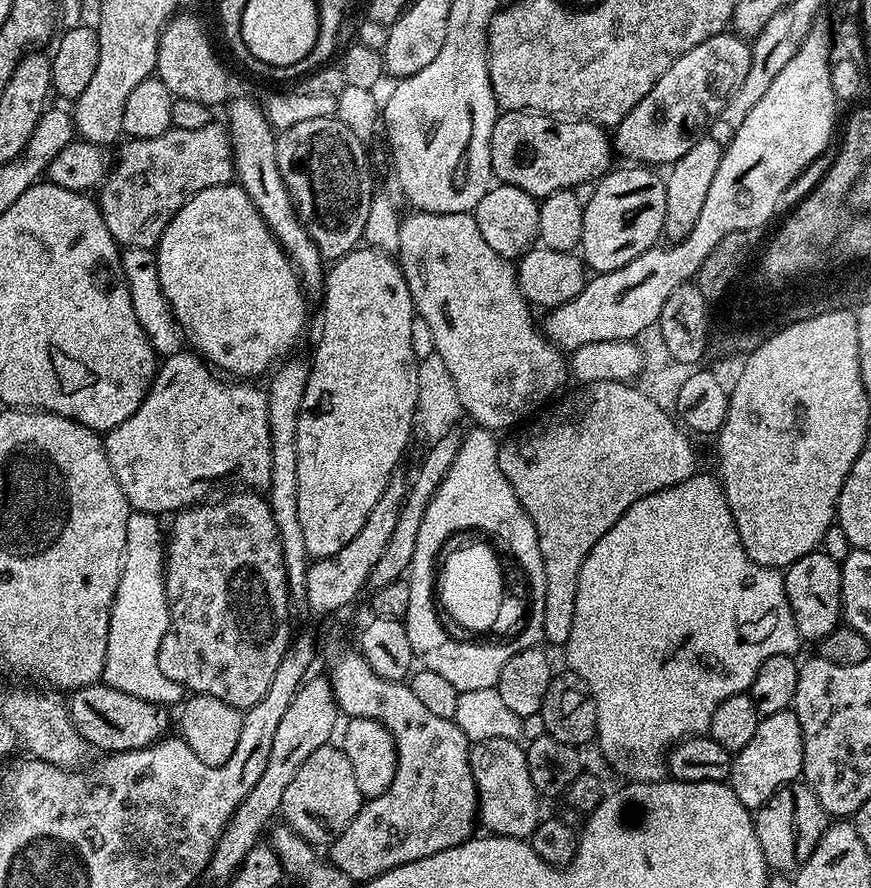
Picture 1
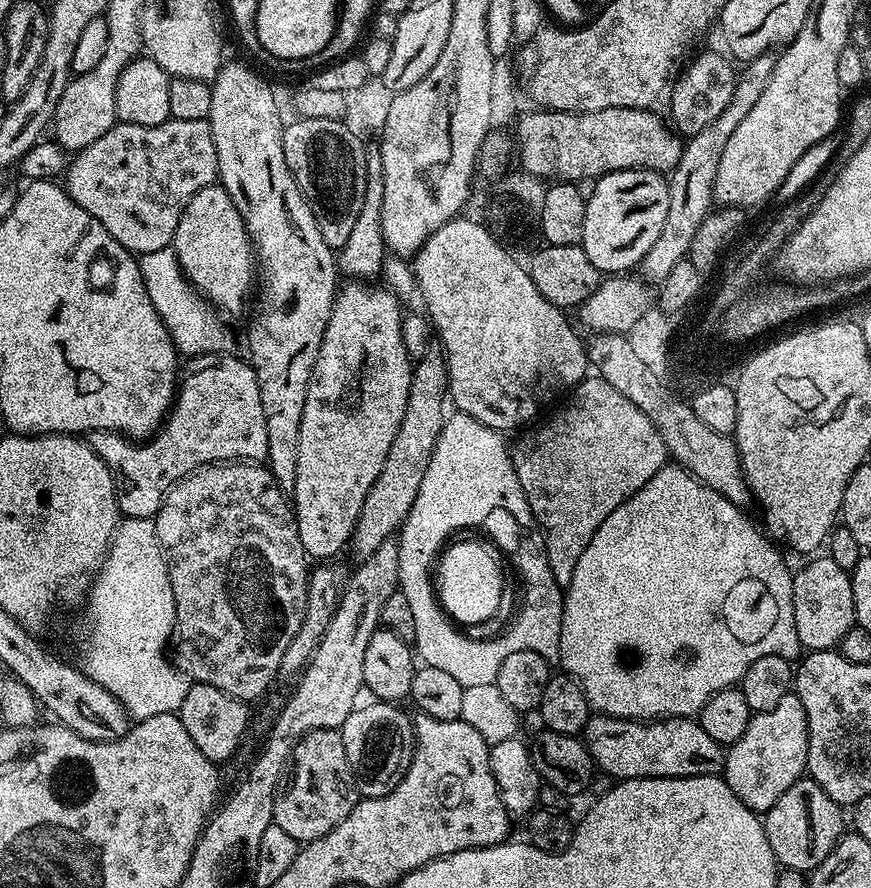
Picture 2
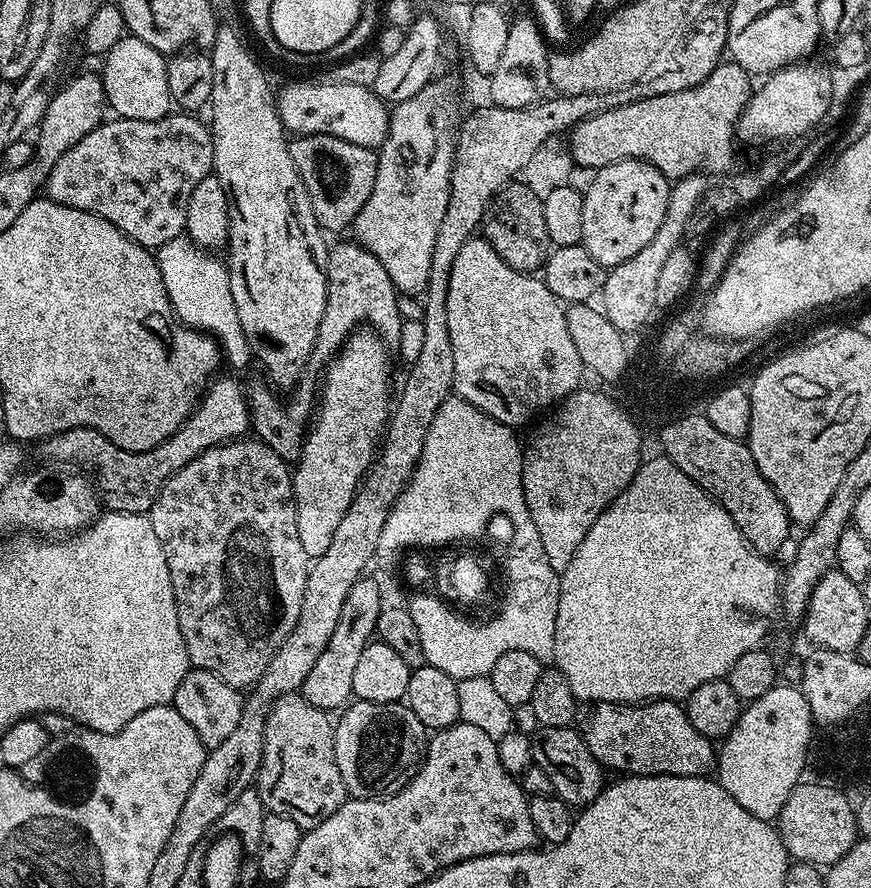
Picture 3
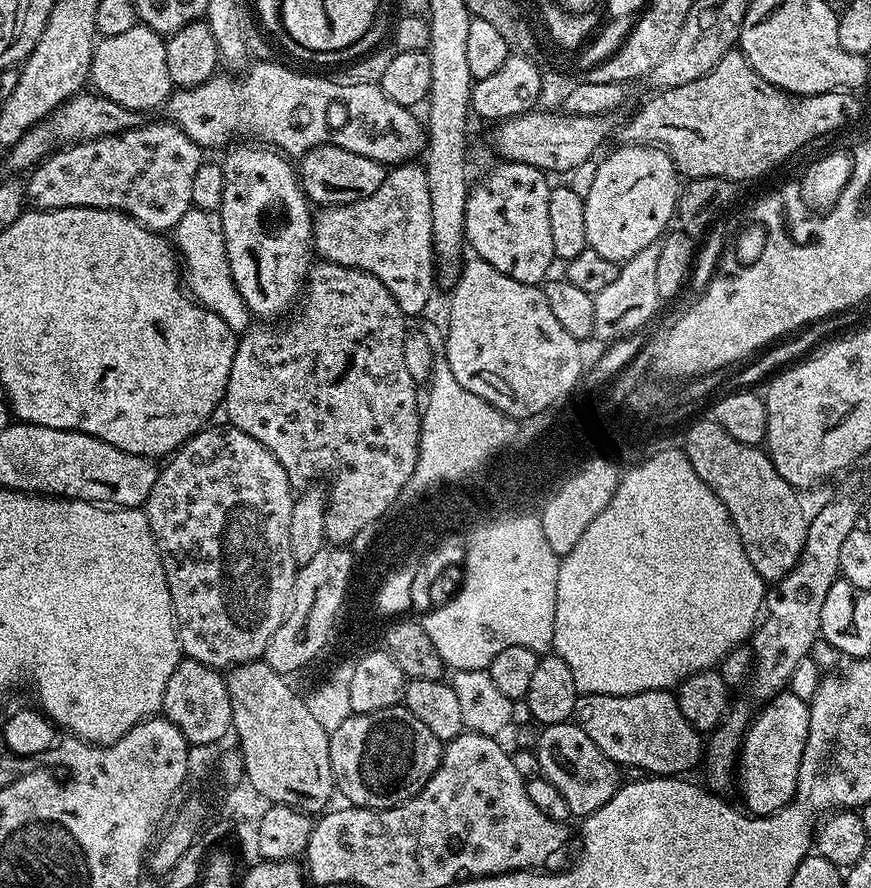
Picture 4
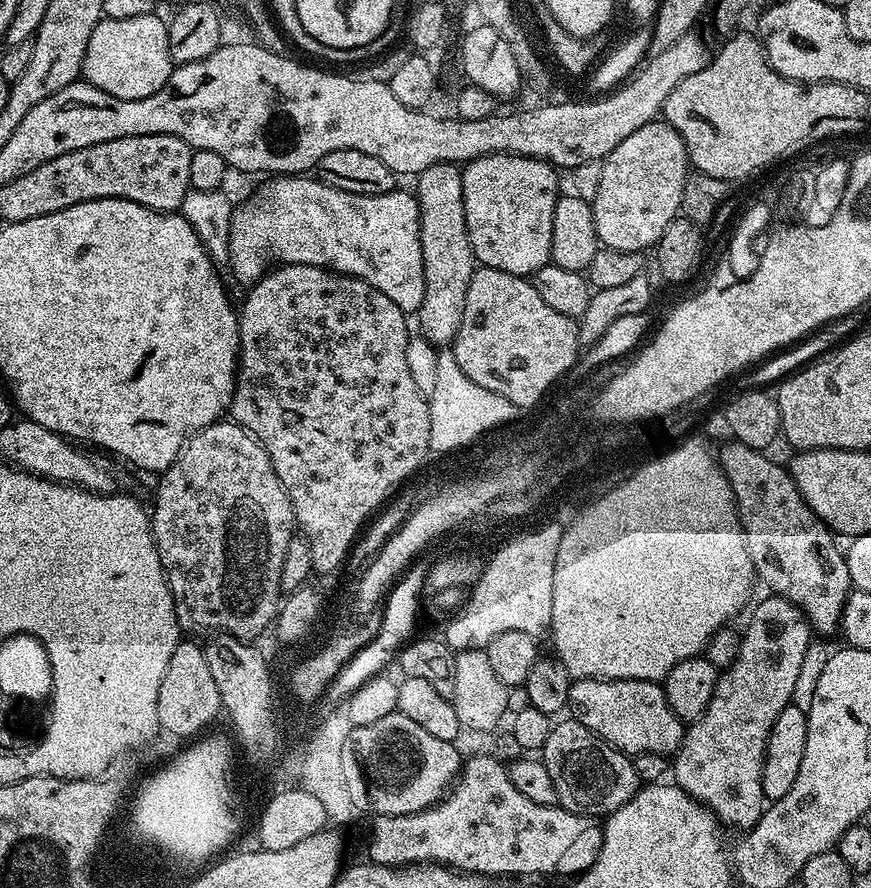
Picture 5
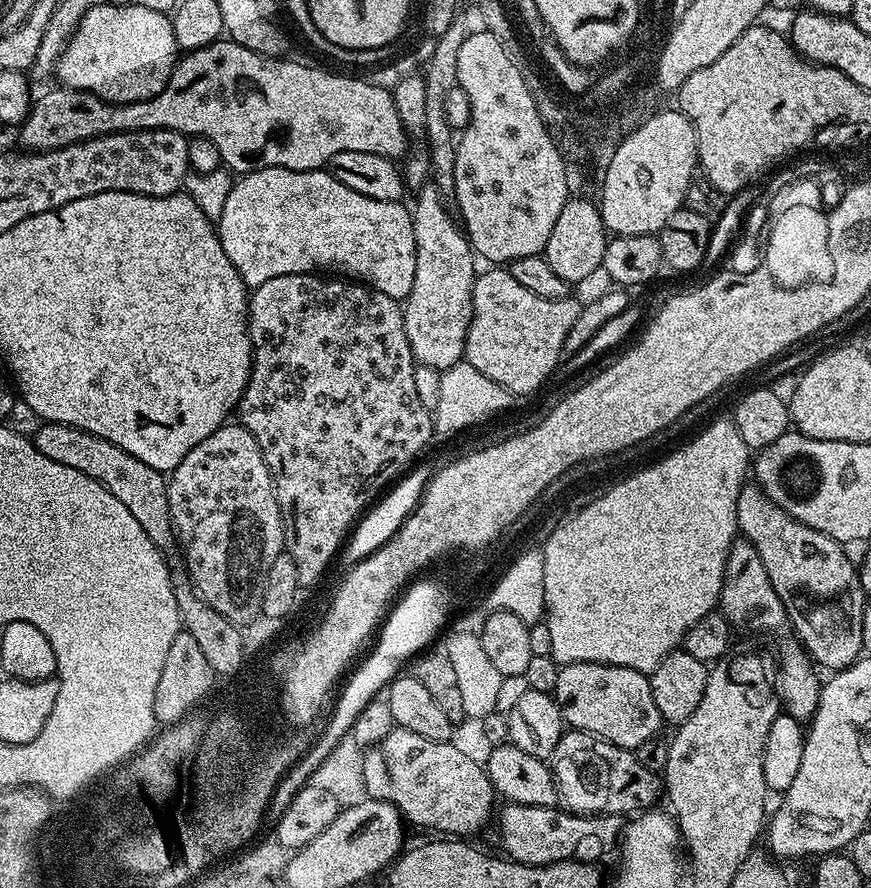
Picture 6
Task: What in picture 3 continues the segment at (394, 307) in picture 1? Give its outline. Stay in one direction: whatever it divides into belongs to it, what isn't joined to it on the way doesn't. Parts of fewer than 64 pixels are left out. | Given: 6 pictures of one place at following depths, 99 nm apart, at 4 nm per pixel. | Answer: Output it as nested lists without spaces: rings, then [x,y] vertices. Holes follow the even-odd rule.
[[[357,330],[352,333],[344,342],[343,348],[327,361],[324,372],[324,385],[318,388],[318,403],[314,408],[314,415],[310,420],[310,427],[307,429],[304,437],[304,447],[300,450],[300,458],[295,461],[294,471],[292,472],[292,497],[296,503],[296,521],[298,522],[298,539],[302,542],[302,550],[306,550],[309,558],[315,558],[326,554],[330,542],[334,539],[334,530],[338,530],[338,522],[342,522],[342,514],[346,514],[346,510],[350,506],[350,502],[356,497],[356,490],[360,487],[364,473],[372,466],[373,459],[382,443],[385,428],[388,427],[390,419],[390,401],[394,396],[394,388],[388,385],[388,379],[392,376],[392,368],[388,365],[388,352],[383,340],[371,330]]]

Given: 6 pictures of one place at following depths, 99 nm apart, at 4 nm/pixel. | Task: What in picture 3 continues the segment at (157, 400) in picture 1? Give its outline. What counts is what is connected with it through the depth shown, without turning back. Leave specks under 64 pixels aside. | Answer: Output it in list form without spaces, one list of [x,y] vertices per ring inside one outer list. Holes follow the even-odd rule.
[[[223,376],[209,383],[199,404],[186,418],[182,427],[156,448],[145,452],[127,452],[114,446],[110,438],[98,434],[98,430],[71,428],[57,436],[47,437],[42,444],[44,452],[50,459],[60,463],[57,465],[75,466],[87,473],[102,493],[103,503],[111,511],[147,513],[158,498],[164,483],[178,470],[182,470],[186,462],[198,458],[198,454],[214,446],[241,439],[249,431],[250,413],[246,388],[234,377]]]

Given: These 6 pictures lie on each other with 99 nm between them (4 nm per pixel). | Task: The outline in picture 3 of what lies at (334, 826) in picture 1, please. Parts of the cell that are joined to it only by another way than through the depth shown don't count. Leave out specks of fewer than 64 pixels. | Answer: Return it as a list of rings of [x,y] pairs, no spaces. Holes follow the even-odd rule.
[[[285,694],[266,718],[262,762],[254,787],[269,813],[290,818],[302,830],[326,822],[349,799],[334,754],[334,724],[328,716],[325,709],[315,708],[303,695]]]

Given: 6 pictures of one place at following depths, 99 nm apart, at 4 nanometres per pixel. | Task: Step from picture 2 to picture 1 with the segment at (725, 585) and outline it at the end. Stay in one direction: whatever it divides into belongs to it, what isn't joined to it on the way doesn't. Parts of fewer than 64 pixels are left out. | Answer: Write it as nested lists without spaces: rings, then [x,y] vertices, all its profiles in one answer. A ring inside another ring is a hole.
[[[697,474],[674,486],[643,496],[634,502],[634,506],[630,506],[630,510],[626,510],[626,514],[622,514],[622,518],[618,518],[618,522],[614,522],[614,526],[610,526],[610,530],[606,530],[606,534],[602,534],[602,538],[598,538],[598,542],[594,542],[594,550],[586,554],[586,562],[582,562],[582,570],[578,574],[574,626],[570,626],[570,638],[563,645],[562,652],[568,659],[567,671],[586,682],[596,703],[596,735],[601,754],[618,775],[625,776],[625,781],[647,782],[665,779],[665,753],[689,736],[707,733],[710,718],[714,718],[714,710],[718,710],[726,698],[747,693],[754,682],[754,674],[758,674],[758,666],[762,666],[766,658],[774,658],[774,654],[792,656],[800,647],[802,641],[790,610],[790,602],[786,598],[783,575],[777,569],[758,566],[758,562],[750,559],[738,538],[732,511],[719,479],[715,475]]]

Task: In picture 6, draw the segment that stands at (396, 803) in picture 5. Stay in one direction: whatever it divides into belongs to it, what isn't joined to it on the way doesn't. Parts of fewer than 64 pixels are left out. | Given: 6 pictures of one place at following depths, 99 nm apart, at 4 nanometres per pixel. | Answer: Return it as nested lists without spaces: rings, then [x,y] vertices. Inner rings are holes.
[[[393,727],[384,739],[384,756],[388,756],[388,768],[392,768],[392,788],[396,788],[396,800],[400,800],[397,810],[409,825],[417,824],[420,828],[433,828],[433,833],[447,834],[452,838],[472,838],[472,835],[487,822],[493,819],[492,803],[498,800],[485,765],[472,756],[467,756],[452,742],[434,742],[414,734],[414,730]]]

